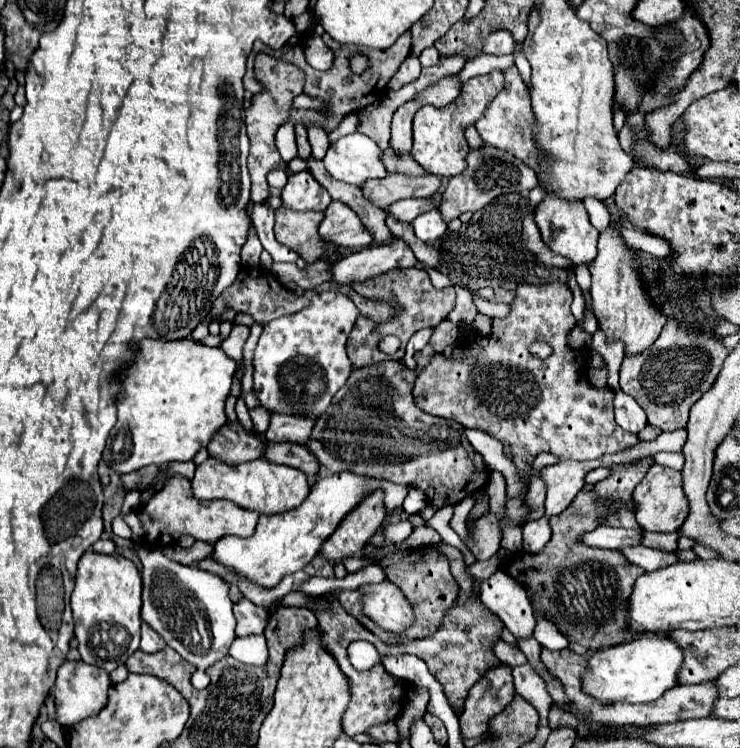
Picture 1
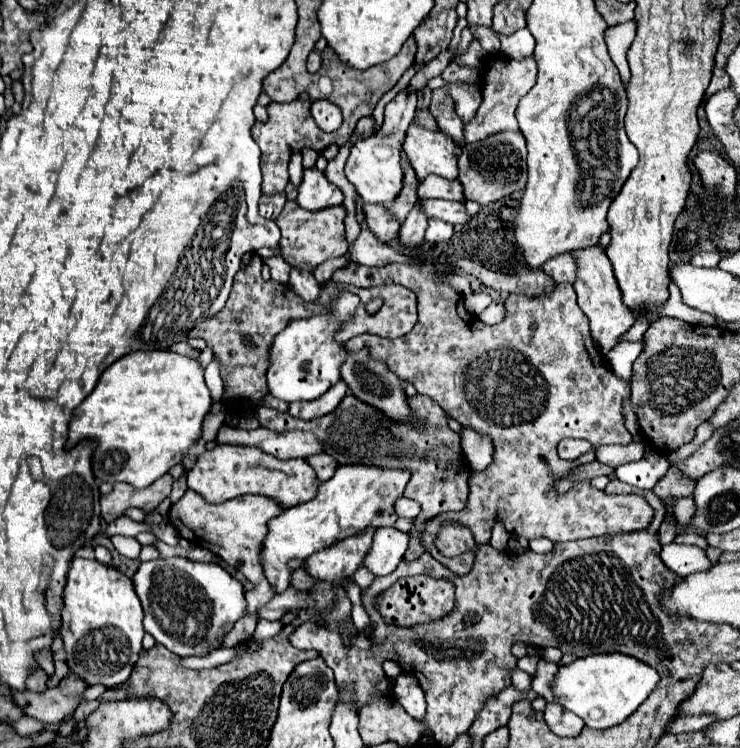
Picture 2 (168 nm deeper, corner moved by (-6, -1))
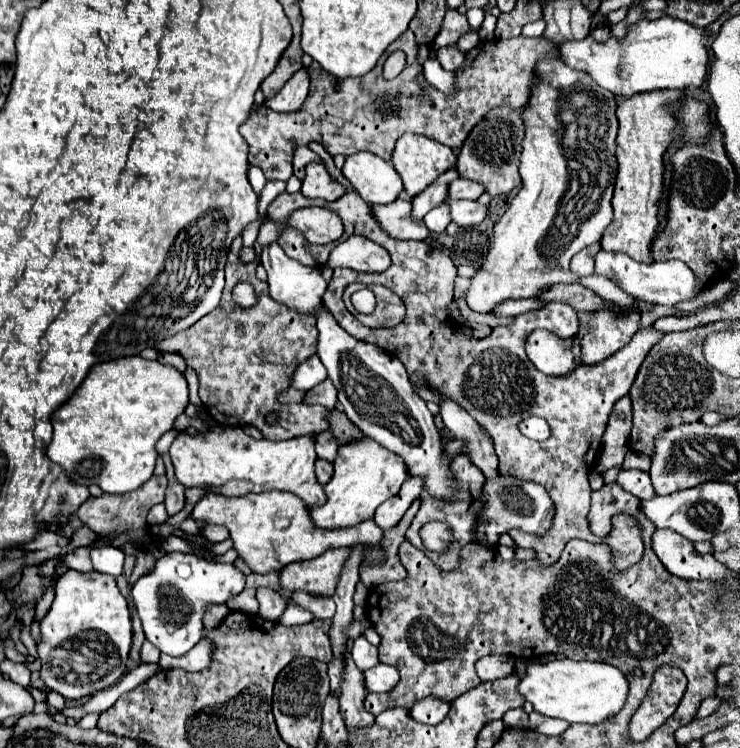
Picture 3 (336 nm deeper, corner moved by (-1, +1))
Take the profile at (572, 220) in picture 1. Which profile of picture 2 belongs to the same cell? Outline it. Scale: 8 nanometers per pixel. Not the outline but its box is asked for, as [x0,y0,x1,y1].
[572,246,634,354]

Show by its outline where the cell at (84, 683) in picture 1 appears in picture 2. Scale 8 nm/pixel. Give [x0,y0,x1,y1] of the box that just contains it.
[12,676,88,724]

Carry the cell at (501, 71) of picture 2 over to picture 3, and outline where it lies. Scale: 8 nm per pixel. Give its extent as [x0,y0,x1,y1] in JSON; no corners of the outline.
[239,30,553,180]

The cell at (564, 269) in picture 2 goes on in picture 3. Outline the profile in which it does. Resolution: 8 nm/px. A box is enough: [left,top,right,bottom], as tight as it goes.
[571,242,601,276]

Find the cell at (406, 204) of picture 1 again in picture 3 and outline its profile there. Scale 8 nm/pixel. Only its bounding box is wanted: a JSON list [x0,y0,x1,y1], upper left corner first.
[449,200,487,226]

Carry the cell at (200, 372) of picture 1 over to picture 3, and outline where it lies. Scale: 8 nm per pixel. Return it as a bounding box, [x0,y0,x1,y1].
[47,356,189,494]

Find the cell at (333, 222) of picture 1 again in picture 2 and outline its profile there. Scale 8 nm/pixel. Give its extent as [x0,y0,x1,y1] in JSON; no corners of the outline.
[364,204,402,244]

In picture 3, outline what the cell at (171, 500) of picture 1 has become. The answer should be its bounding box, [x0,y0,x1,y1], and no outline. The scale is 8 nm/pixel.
[191,492,383,574]

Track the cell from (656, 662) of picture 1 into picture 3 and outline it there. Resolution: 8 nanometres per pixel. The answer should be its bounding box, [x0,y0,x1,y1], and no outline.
[519,658,629,724]

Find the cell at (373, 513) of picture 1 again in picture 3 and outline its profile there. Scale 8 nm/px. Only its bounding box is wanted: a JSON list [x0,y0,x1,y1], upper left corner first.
[281,548,351,596]

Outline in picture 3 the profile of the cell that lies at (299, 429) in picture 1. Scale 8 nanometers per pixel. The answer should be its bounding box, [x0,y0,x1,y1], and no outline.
[303,380,337,408]

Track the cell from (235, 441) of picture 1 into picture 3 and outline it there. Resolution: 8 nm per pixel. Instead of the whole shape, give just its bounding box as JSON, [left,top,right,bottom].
[313,430,339,462]

